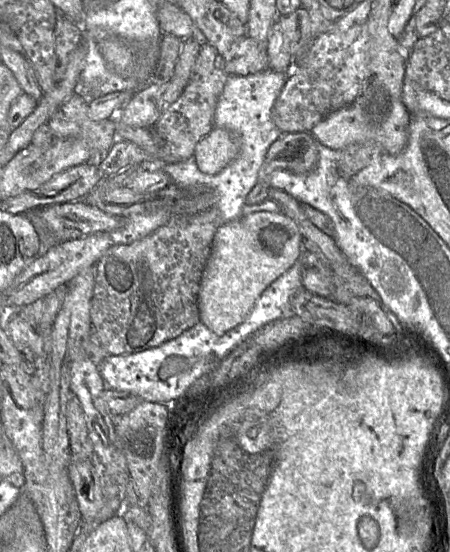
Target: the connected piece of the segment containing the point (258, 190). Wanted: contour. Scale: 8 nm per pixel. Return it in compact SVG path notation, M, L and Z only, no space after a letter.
M310 132L282 134L269 148L259 171L259 180L245 199L245 204L260 204L268 198L268 178L276 169L296 174L310 172L318 160L318 142Z

